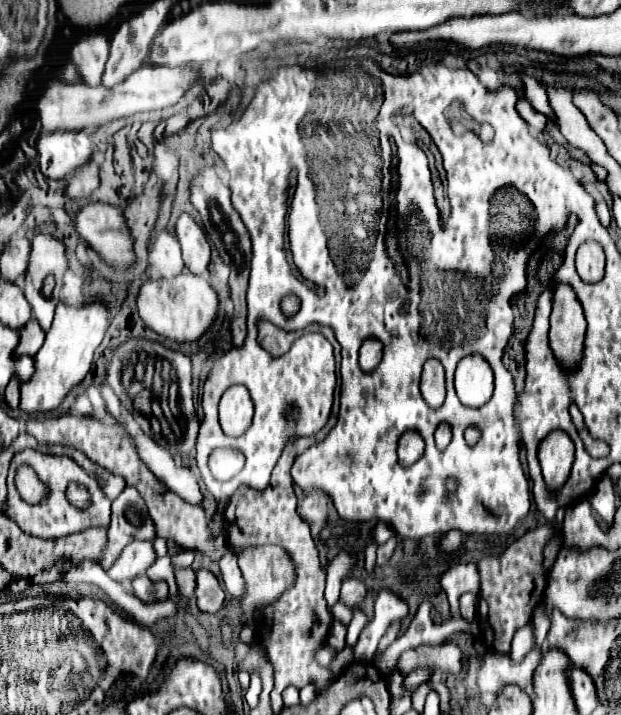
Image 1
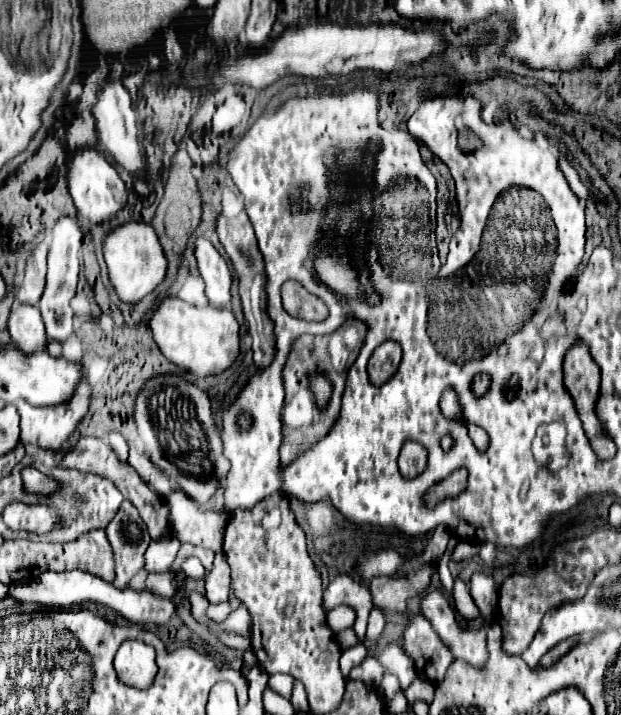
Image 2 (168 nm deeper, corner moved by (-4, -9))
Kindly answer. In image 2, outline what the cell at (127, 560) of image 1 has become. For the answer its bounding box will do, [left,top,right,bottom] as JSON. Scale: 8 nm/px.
[144,534,180,574]

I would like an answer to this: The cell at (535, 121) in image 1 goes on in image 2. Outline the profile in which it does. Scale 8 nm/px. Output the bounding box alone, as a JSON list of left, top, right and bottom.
[558,154,589,198]

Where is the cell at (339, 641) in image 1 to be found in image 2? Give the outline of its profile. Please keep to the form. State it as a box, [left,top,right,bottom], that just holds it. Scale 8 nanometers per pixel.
[340,642,368,676]

